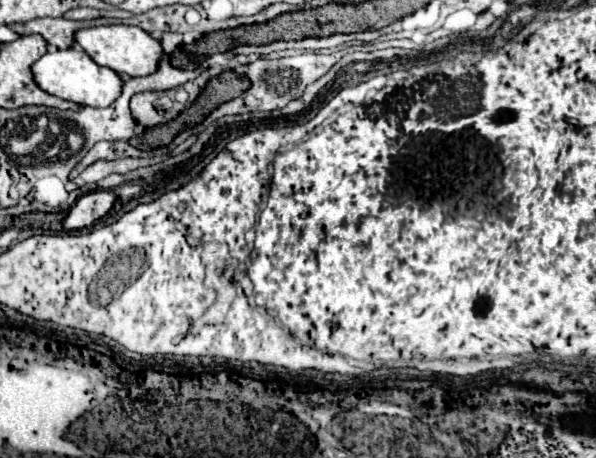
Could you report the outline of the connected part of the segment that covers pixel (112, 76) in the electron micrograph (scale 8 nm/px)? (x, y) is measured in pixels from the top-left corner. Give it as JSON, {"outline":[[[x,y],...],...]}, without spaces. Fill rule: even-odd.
{"outline":[[[80,46],[48,52],[32,66],[32,74],[34,74],[36,84],[44,92],[70,100],[70,102],[76,102],[80,106],[108,108],[110,104],[114,104],[114,100],[122,92],[122,78],[114,70],[98,66],[84,50],[80,50]]]}

